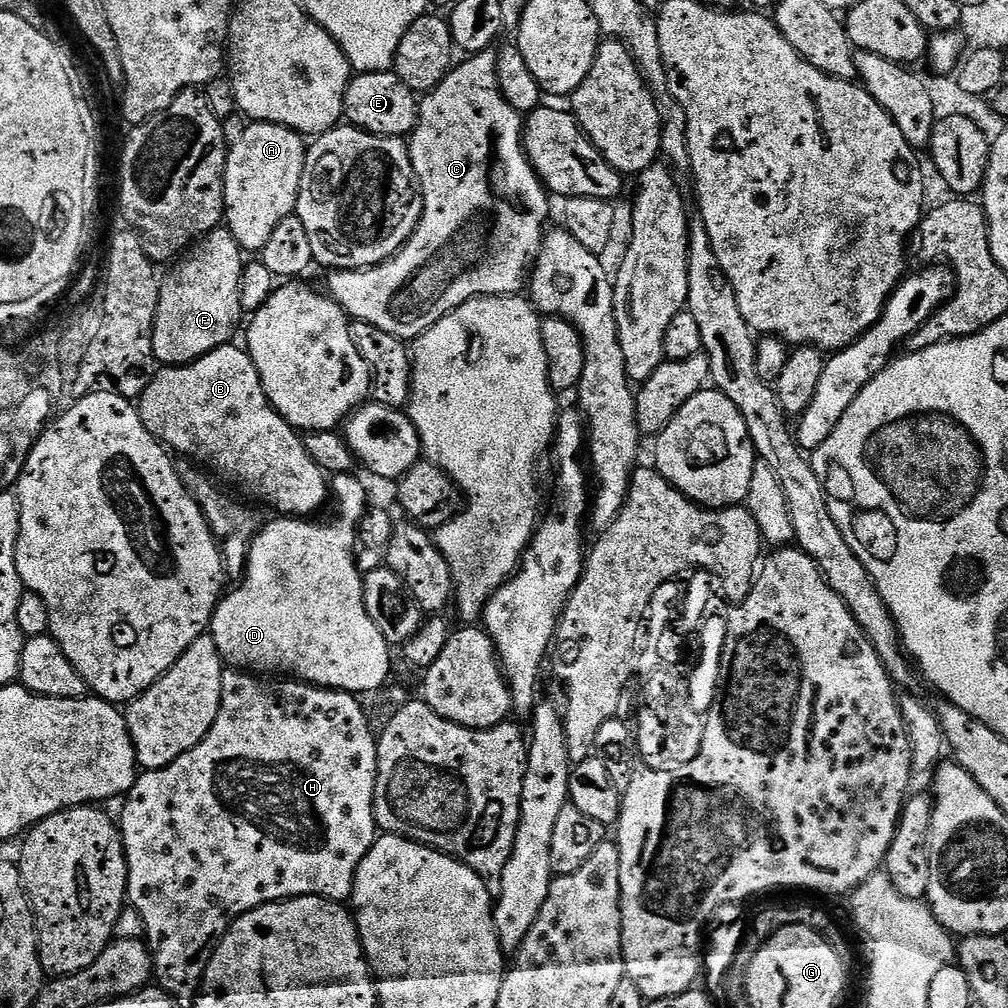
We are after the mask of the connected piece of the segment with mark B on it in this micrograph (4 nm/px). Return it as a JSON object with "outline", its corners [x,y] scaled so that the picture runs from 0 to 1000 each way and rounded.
{"outline":[[[230,339],[224,340],[218,345],[208,347],[205,351],[196,354],[188,361],[160,364],[158,368],[156,368],[155,374],[149,379],[149,383],[145,383],[145,387],[137,395],[137,404],[139,406],[141,419],[145,423],[145,427],[149,427],[151,433],[162,438],[172,449],[180,448],[180,450],[183,451],[183,454],[186,454],[188,457],[193,458],[203,465],[211,464],[220,475],[227,476],[230,480],[235,480],[240,487],[247,488],[252,495],[259,496],[260,499],[267,500],[270,504],[275,504],[275,506],[278,507],[275,509],[281,510],[286,514],[313,513],[314,511],[313,507],[315,507],[324,496],[327,496],[326,473],[315,462],[315,458],[312,458],[312,454],[308,454],[308,450],[304,446],[299,430],[291,425],[290,422],[274,408],[274,404],[266,397],[266,392],[262,389],[262,384],[258,378],[258,372],[252,363],[252,359],[248,355],[248,351],[241,344],[233,345],[232,342],[233,340]]]}

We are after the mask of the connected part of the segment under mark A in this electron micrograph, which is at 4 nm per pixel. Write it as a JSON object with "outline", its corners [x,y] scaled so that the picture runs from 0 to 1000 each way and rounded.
{"outline":[[[261,121],[247,122],[240,138],[227,146],[222,166],[221,221],[243,251],[261,251],[276,220],[293,211],[303,154],[304,139],[299,132]]]}

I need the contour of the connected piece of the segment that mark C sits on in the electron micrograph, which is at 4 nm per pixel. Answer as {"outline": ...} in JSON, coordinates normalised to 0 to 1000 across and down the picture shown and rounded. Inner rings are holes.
{"outline":[[[488,50],[474,52],[458,60],[449,66],[443,77],[434,87],[430,87],[417,99],[417,119],[413,122],[405,143],[405,151],[409,155],[409,164],[413,170],[417,191],[421,194],[421,212],[416,224],[413,225],[413,231],[405,237],[401,247],[387,255],[382,262],[376,262],[371,266],[329,268],[324,271],[324,293],[335,299],[350,318],[375,323],[375,327],[383,327],[383,331],[391,331],[391,335],[402,339],[412,338],[413,334],[427,327],[427,323],[442,315],[442,312],[446,312],[464,298],[471,298],[473,294],[510,294],[519,291],[525,281],[526,271],[532,257],[536,254],[536,245],[540,243],[542,227],[545,225],[543,222],[546,191],[528,167],[524,154],[520,152],[520,119],[517,112],[512,111],[510,105],[504,103],[504,98],[500,96],[500,91],[496,87],[493,53]]]}

